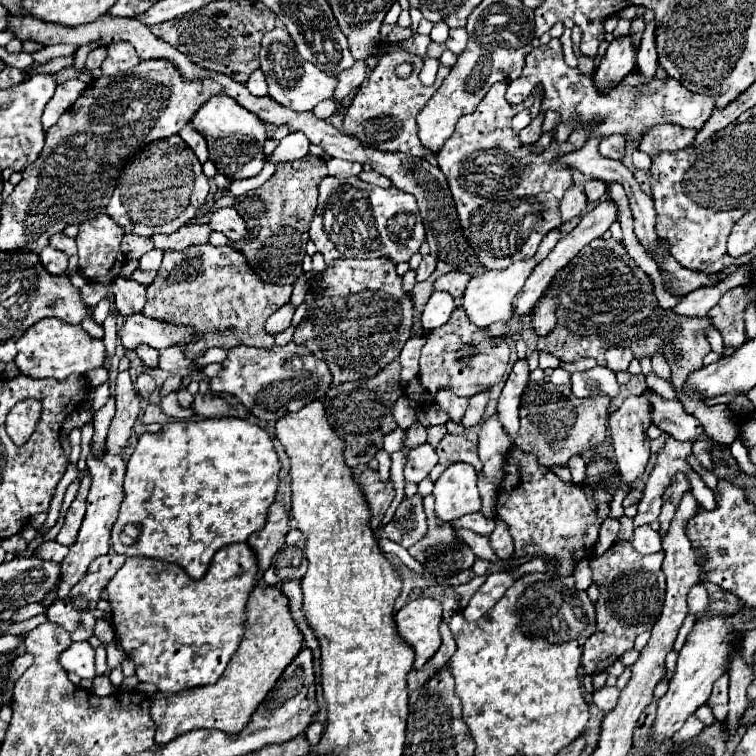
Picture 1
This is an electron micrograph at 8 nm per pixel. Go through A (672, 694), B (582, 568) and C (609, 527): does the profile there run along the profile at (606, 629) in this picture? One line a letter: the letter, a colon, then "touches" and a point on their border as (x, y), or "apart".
A: apart
B: touches (591, 571)
C: touches (607, 549)

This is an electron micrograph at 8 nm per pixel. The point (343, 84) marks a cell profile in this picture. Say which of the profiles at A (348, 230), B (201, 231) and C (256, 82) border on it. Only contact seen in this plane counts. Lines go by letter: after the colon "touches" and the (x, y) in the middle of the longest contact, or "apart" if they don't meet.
A: apart
B: apart
C: apart

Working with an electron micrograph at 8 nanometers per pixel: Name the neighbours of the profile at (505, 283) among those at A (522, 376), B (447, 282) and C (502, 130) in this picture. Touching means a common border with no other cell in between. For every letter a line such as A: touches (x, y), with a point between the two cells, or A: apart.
A: apart
B: touches (464, 288)
C: touches (510, 264)

